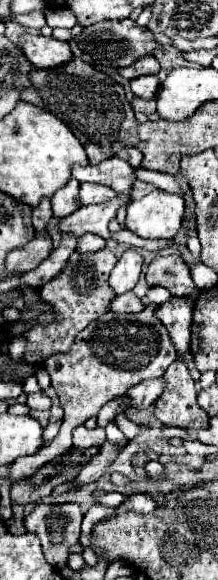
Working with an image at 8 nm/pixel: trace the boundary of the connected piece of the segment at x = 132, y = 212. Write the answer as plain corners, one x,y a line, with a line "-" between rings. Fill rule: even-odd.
164,190
150,192
138,202
128,204
126,228
140,238
170,240
182,226
184,198

